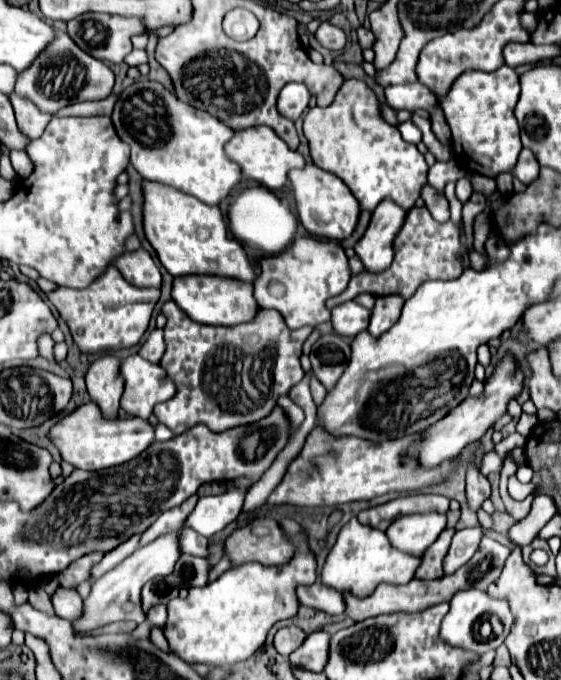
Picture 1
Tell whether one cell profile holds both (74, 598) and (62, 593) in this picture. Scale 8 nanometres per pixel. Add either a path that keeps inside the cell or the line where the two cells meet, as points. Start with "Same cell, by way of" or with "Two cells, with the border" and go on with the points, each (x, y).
Same cell, by way of (68, 596)

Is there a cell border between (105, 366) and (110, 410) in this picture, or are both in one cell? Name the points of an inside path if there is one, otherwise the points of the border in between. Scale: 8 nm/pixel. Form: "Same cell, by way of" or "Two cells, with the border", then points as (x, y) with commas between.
Same cell, by way of (100, 391)

